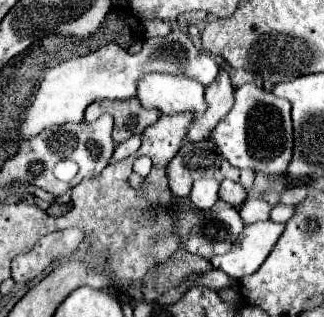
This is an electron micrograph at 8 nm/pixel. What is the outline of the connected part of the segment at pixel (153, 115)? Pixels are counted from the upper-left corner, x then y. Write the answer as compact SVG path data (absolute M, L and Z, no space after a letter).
M137 98L129 100L103 100L103 102L93 102L85 110L85 122L97 120L103 112L109 112L115 120L113 124L113 140L123 142L131 136L143 134L143 130L151 124L155 124L161 116L157 110L145 110L141 108Z

